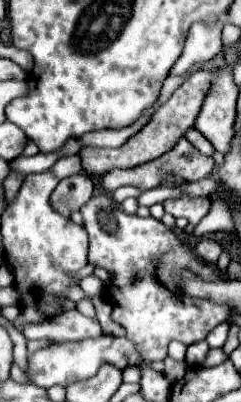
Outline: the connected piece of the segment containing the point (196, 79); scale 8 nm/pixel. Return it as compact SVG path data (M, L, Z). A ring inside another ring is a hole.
M194 71L174 93L172 97L154 113L154 117L150 119L150 123L140 129L136 135L132 135L122 147L118 149L92 149L92 147L84 147L82 149L82 167L88 175L102 175L108 173L110 169L116 167L136 167L142 165L150 159L156 159L160 155L164 155L168 149L172 149L176 145L176 141L180 137L184 137L186 129L190 129L190 125L194 125L194 119L202 107L202 99L206 97L206 91L210 87L214 79L214 73L210 71Z

